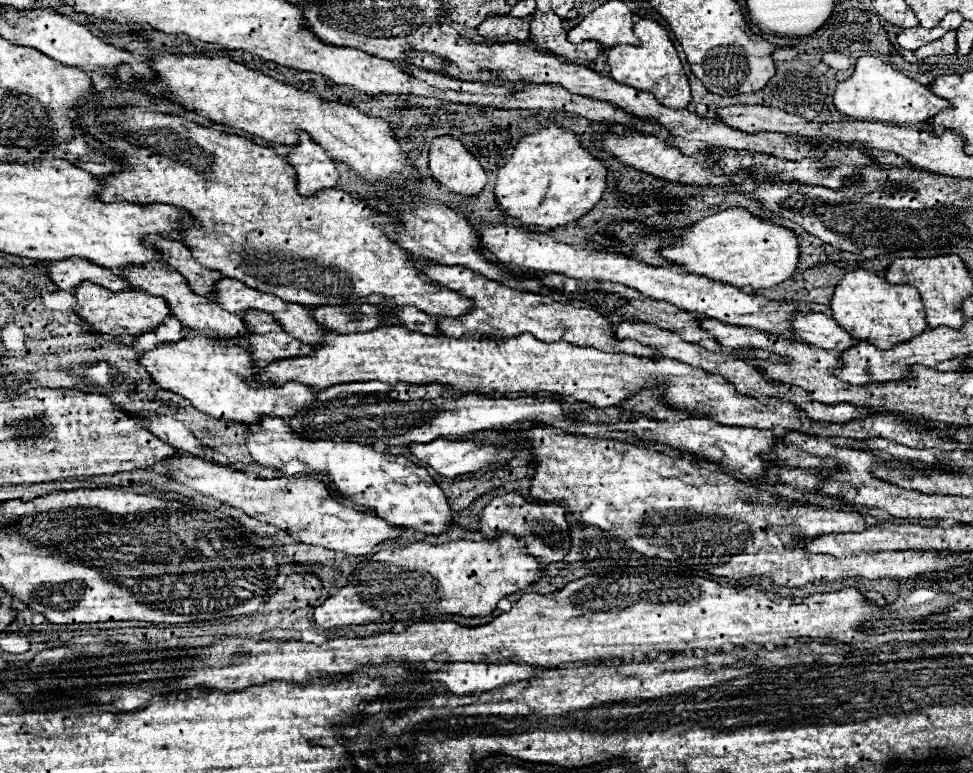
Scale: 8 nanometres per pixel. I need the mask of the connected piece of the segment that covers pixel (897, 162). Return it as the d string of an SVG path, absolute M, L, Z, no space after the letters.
M869 152L873 158L875 158L875 162L879 162L879 164L883 164L883 166L909 166L905 160L901 160L897 154L893 154L893 152Z

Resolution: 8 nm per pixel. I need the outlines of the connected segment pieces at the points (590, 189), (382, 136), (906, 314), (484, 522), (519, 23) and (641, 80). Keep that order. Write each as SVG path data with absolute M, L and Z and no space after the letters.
M549 124L533 134L525 134L513 156L499 168L495 182L495 196L507 216L517 218L523 226L535 224L545 230L565 226L587 214L603 196L607 188L607 166L603 160L591 156L579 142L577 134Z
M159 52L153 54L151 66L159 76L157 84L145 86L151 96L165 96L183 108L209 118L211 122L227 124L267 142L287 146L295 146L299 132L303 130L323 146L331 160L347 164L367 182L381 182L391 178L411 180L417 176L417 168L401 150L391 126L385 120L369 116L355 106L325 102L315 94L307 94L289 84L277 82L231 58L195 58Z
M863 268L845 274L843 280L835 286L831 310L841 328L845 328L851 336L857 336L859 340L875 344L877 348L889 348L893 344L905 342L917 336L917 332L929 328L925 322L919 292L913 286L889 284L883 276Z
M509 492L491 498L491 502L481 512L481 534L485 538L495 538L505 532L525 538L527 552L535 556L541 564L563 560L569 550L569 526L565 520L565 508L559 504L537 504L527 502L519 492Z
M487 16L479 26L479 34L485 40L493 42L515 42L529 38L529 18L513 18L513 16Z
M641 18L639 22L635 22L633 32L639 38L637 46L613 46L607 50L607 64L611 66L611 78L621 84L633 86L635 90L649 90L663 106L685 108L691 98L689 82L683 72L683 64L677 56L677 50L669 40L665 28L655 20Z

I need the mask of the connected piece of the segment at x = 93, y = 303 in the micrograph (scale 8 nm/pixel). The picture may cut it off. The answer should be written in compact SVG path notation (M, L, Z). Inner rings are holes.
M81 284L73 290L77 298L79 312L77 316L93 328L97 334L113 334L113 336L137 336L143 332L155 330L165 316L169 316L169 306L163 298L151 296L141 290L125 290L125 292L109 292L107 288L101 288L97 284Z

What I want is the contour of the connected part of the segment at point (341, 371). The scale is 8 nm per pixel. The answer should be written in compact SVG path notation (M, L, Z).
M401 326L375 328L361 334L339 334L329 332L325 342L315 348L311 356L287 358L269 364L263 372L257 374L263 382L273 380L275 384L285 384L289 380L301 382L315 390L321 390L329 384L341 382L361 382L361 380L379 380L387 384L409 382L409 384L427 384L439 382L451 386L453 394L479 392L493 396L507 394L541 394L553 392L559 396L571 396L573 400L587 402L591 406L615 406L625 398L631 398L643 388L659 388L669 404L681 408L699 408L701 416L711 416L725 426L751 426L751 428L769 428L783 438L785 432L797 430L815 436L845 436L845 438L887 438L911 448L957 448L957 442L949 442L941 432L917 434L915 428L909 428L903 418L895 414L873 414L863 420L847 424L831 422L813 422L803 410L793 402L781 398L767 398L761 402L749 394L741 394L733 384L723 380L717 374L707 374L701 368L681 364L669 358L639 358L631 354L609 354L597 348L581 348L567 342L541 342L535 336L521 334L503 344L495 344L489 338L449 338L449 336L425 336L419 332L409 332Z

